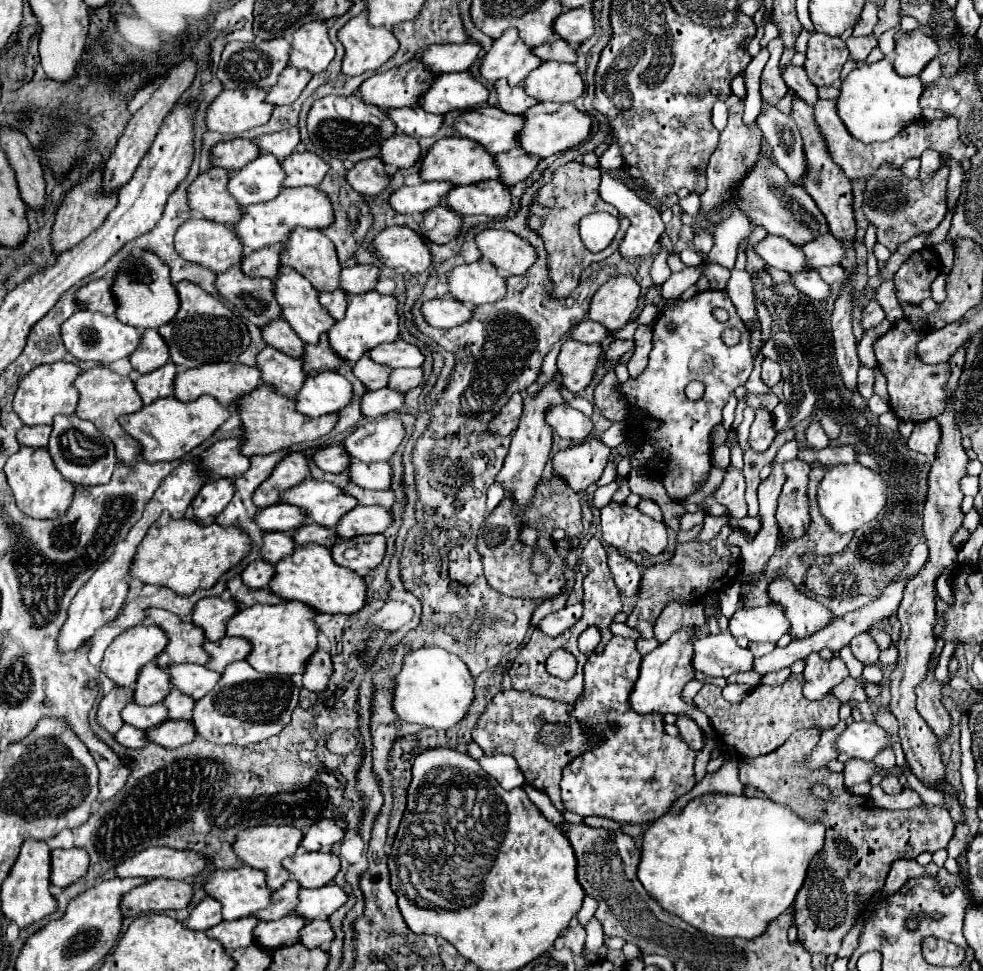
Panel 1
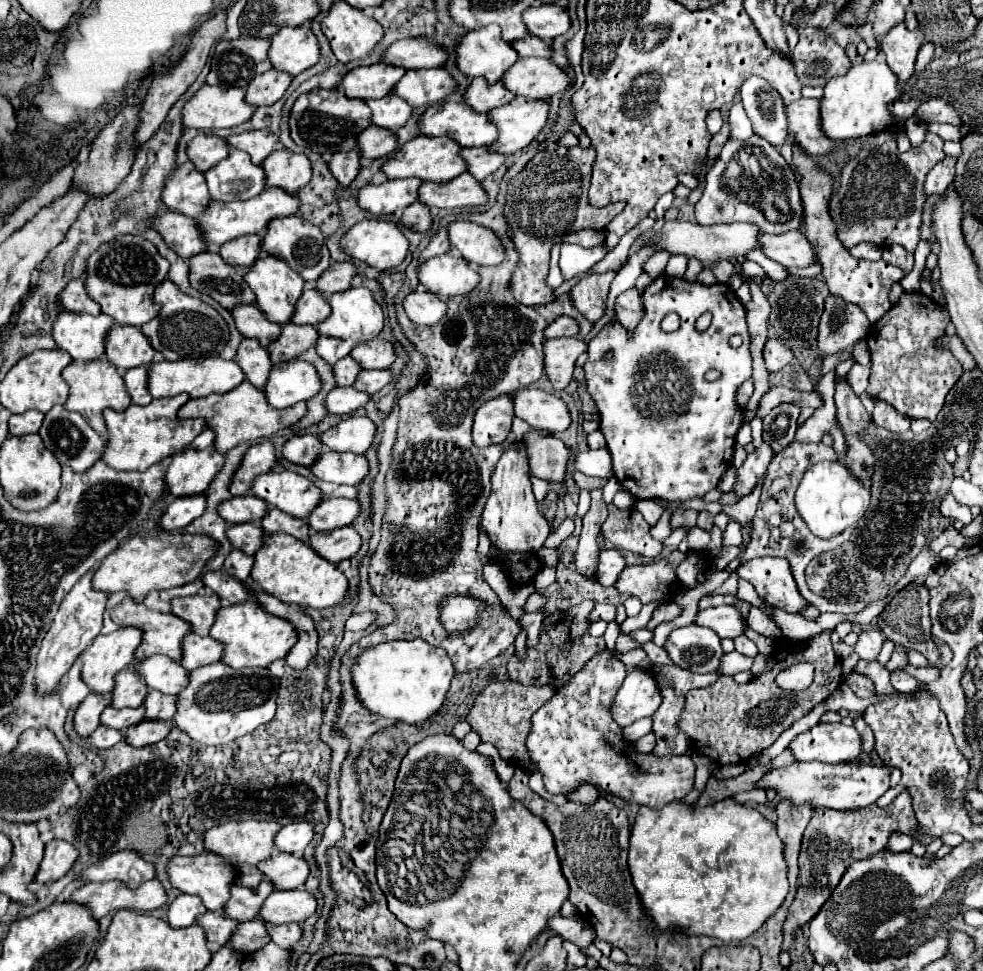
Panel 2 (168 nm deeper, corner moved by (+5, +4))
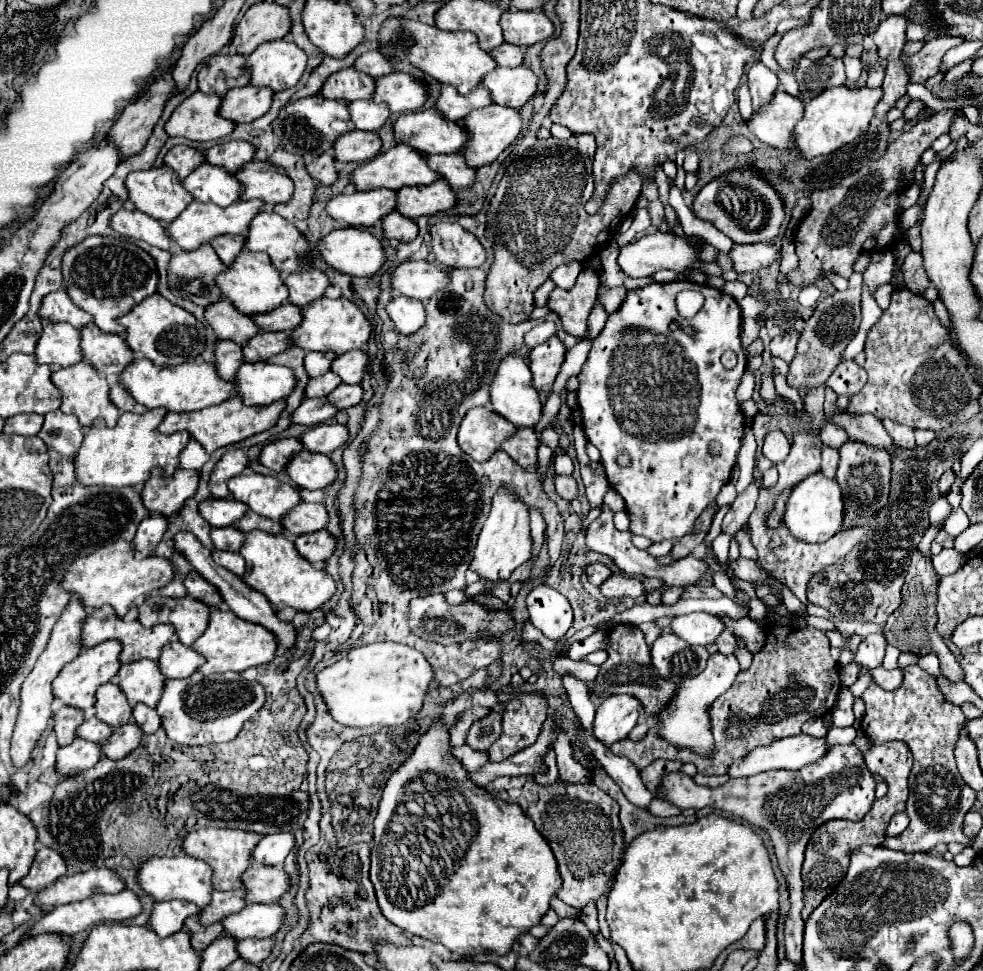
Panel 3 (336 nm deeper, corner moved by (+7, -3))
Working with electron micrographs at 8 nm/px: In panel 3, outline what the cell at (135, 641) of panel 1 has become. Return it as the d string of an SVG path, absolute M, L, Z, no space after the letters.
M108 640L108 642L102 642L98 646L84 648L80 652L80 656L76 656L76 660L68 662L62 668L62 672L56 676L56 680L52 684L54 698L60 698L66 706L80 708L80 710L86 710L86 708L94 706L94 702L96 702L94 694L96 694L98 686L110 682L116 676L118 668L120 668L120 662L118 662L120 650L122 650L122 644L118 640Z

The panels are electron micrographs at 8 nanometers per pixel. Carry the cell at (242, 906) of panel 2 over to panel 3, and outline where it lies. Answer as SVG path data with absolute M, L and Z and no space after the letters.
M242 888L238 890L228 890L228 892L212 892L212 900L208 904L208 908L200 910L200 922L204 926L220 922L222 918L240 912L244 908L244 898L242 898Z

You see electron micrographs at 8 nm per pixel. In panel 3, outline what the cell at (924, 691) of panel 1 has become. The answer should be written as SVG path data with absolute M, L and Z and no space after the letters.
M876 668L876 670L872 670L872 678L874 678L874 682L880 686L880 688L884 688L884 690L894 690L894 688L898 688L900 686L900 682L902 682L902 670L900 668L896 668L896 670L886 670L886 668Z

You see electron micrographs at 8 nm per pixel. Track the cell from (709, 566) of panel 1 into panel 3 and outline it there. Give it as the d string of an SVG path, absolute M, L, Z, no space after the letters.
M612 574L602 586L602 596L640 596L644 592L644 584L638 578L624 576L624 574Z

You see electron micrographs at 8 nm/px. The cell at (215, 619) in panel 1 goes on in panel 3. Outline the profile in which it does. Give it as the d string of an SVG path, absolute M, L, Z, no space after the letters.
M148 594L138 606L138 622L152 628L160 622L168 622L176 628L176 634L184 646L190 646L208 624L208 606L190 596L186 598L166 598L158 594Z

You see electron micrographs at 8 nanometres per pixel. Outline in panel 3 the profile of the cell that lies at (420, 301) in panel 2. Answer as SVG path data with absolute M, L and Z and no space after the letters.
M394 296L386 306L388 316L392 318L396 330L400 334L412 334L424 326L424 306L420 300L412 300L406 296Z

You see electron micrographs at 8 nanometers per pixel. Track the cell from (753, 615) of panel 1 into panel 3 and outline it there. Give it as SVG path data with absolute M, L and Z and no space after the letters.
M692 612L686 616L676 616L670 622L668 630L672 630L688 644L706 646L716 642L716 636L724 630L724 624L708 612Z

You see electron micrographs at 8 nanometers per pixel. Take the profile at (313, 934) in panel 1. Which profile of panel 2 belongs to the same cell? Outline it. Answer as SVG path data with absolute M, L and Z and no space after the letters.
M298 923L286 925L268 925L268 933L272 941L284 949L292 949L302 939L302 927Z

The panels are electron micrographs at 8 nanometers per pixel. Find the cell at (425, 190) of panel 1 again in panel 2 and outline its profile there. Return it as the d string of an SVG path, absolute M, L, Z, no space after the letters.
M414 177L384 181L380 185L366 185L358 193L358 205L374 215L392 215L418 201L418 189L424 181Z

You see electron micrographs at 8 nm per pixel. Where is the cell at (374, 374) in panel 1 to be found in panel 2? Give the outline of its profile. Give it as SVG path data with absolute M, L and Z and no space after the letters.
M350 355L344 357L344 359L340 359L338 363L334 363L334 375L336 375L336 381L338 381L340 387L354 385L354 381L358 379L360 371L362 371L362 367Z

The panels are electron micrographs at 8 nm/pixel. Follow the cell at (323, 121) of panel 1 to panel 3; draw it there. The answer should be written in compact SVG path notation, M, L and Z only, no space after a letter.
M316 94L316 96L300 98L292 104L286 104L278 112L278 118L272 122L272 130L286 152L298 154L306 162L312 162L312 158L316 158L318 154L332 152L332 142L344 132L354 130L354 124L350 120L348 104L344 100L328 100Z

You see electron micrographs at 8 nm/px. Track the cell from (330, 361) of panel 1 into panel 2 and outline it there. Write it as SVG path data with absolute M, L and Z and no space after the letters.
M288 323L282 327L282 335L268 347L270 359L274 363L298 359L302 353L306 353L310 347L314 347L316 341L318 341L316 327Z

